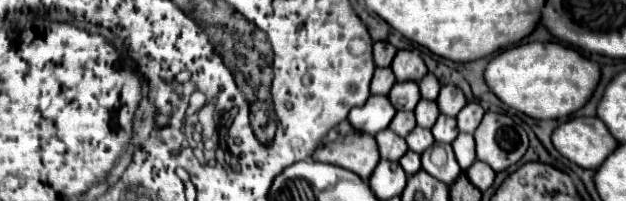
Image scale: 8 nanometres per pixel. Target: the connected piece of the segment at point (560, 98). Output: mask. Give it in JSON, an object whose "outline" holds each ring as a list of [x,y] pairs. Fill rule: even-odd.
{"outline":[[[526,43],[498,53],[486,67],[486,83],[510,107],[534,119],[564,119],[582,109],[600,83],[600,65],[562,43]]]}

